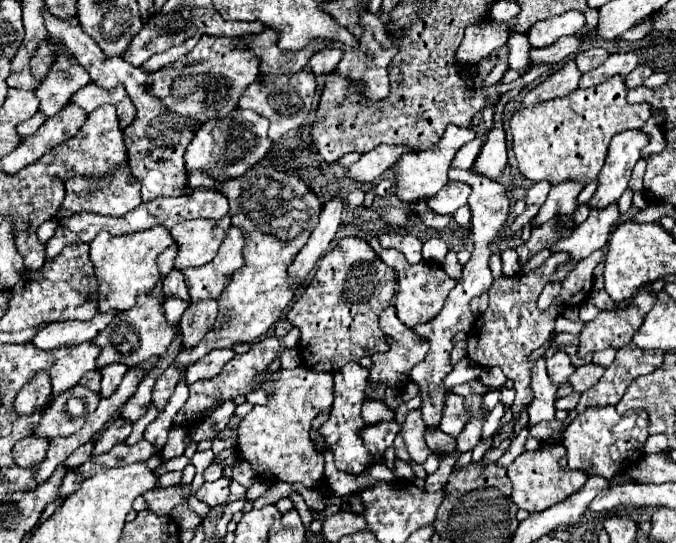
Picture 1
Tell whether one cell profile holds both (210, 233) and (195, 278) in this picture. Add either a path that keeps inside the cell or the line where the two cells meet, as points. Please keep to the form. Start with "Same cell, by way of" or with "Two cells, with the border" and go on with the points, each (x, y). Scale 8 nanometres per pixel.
Two cells, with the border (182, 271), (186, 268), (197, 268), (212, 262), (224, 241), (226, 232), (228, 232), (231, 226)

